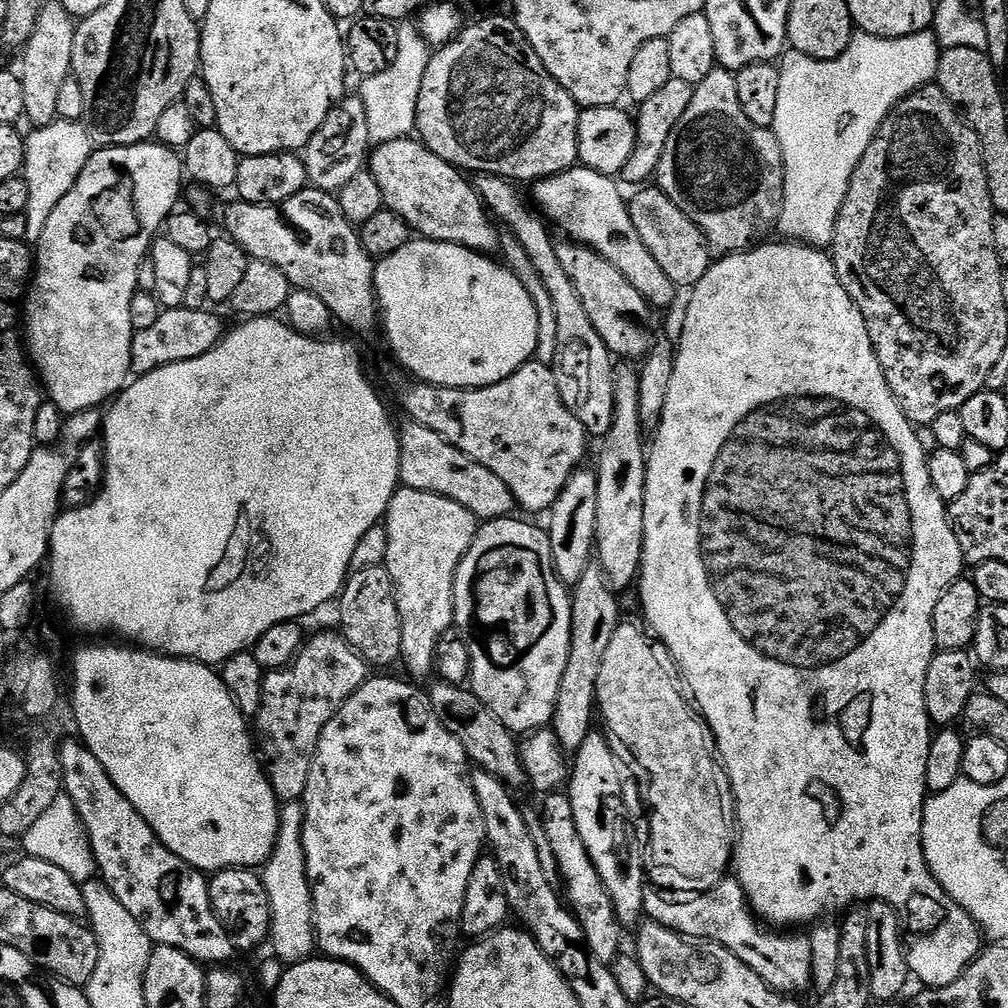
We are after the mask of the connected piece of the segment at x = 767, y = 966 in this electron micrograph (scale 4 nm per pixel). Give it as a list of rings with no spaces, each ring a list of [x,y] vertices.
[[[725,878],[715,884],[707,892],[702,892],[704,901],[697,904],[683,904],[679,898],[663,900],[660,896],[645,895],[644,907],[647,915],[653,921],[670,930],[680,932],[683,936],[693,936],[699,940],[712,940],[730,950],[766,986],[776,992],[785,994],[800,994],[796,992],[809,991],[812,988],[812,941],[807,935],[799,936],[796,930],[777,930],[772,926],[765,926],[752,911],[748,902],[748,895],[734,878]]]

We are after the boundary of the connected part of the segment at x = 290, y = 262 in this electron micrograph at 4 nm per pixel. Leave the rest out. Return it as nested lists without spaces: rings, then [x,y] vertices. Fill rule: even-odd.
[[[308,186],[280,204],[235,203],[224,212],[226,232],[249,258],[278,266],[293,289],[318,294],[346,327],[356,332],[377,327],[374,260],[362,246],[359,231],[342,214],[335,195]]]

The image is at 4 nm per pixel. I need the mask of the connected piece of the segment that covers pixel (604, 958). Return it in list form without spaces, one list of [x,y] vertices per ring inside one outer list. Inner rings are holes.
[[[563,791],[559,792],[549,792],[547,795],[543,797],[544,805],[540,808],[540,824],[544,827],[544,840],[543,843],[546,845],[548,843],[548,848],[552,851],[552,856],[556,859],[556,868],[560,871],[560,876],[564,879],[564,888],[562,884],[562,892],[566,897],[567,907],[572,909],[572,914],[575,916],[576,921],[582,926],[582,930],[584,931],[584,937],[586,938],[586,942],[588,943],[589,948],[591,948],[592,953],[594,954],[594,958],[598,958],[602,963],[611,965],[613,960],[616,959],[622,952],[622,947],[620,947],[620,935],[622,935],[622,929],[620,927],[620,923],[618,922],[618,918],[614,914],[614,906],[612,905],[612,899],[610,898],[610,894],[606,890],[606,886],[602,886],[602,878],[598,878],[598,870],[594,870],[594,862],[590,858],[590,854],[586,850],[586,842],[582,842],[582,834],[578,834],[578,826],[574,822],[574,806],[570,802],[570,798]]]

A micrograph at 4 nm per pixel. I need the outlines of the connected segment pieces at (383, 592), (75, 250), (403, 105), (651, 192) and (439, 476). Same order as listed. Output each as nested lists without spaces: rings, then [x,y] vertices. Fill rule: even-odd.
[[[367,568],[352,572],[338,597],[340,625],[346,643],[373,669],[388,670],[401,659],[402,622],[398,618],[398,602],[387,568]]]
[[[145,142],[143,144],[131,144],[121,148],[100,148],[93,151],[92,157],[86,162],[78,182],[74,182],[74,190],[54,206],[54,214],[50,214],[46,222],[46,230],[42,230],[42,238],[34,244],[34,271],[30,277],[30,287],[26,292],[26,307],[22,316],[28,320],[28,332],[26,328],[26,352],[34,365],[34,371],[51,403],[58,405],[60,411],[65,414],[74,412],[90,412],[99,409],[99,404],[107,405],[109,401],[124,391],[130,380],[132,367],[130,366],[130,346],[132,345],[132,323],[130,322],[130,302],[138,291],[138,266],[149,255],[149,251],[156,240],[158,233],[163,229],[165,220],[170,213],[177,211],[179,200],[182,200],[182,188],[180,183],[185,183],[186,173],[181,157],[173,149],[159,142]]]
[[[404,22],[398,27],[398,54],[394,62],[382,74],[363,77],[364,84],[358,89],[360,101],[366,108],[366,122],[370,126],[370,138],[373,145],[402,140],[413,135],[418,110],[418,94],[422,87],[422,78],[426,73],[430,57],[428,45],[415,23]]]
[[[644,186],[637,192],[640,193],[628,200],[628,213],[630,222],[634,222],[634,230],[638,230],[642,242],[646,242],[646,250],[654,254],[666,278],[670,278],[677,289],[690,290],[704,277],[709,264],[713,263],[714,256],[709,249],[708,239],[694,222],[690,222],[690,218],[686,218],[686,214],[682,214],[682,210],[678,210],[678,206],[674,206],[674,202],[670,202],[668,195],[658,186]]]
[[[408,420],[399,425],[400,433],[400,484],[414,490],[426,490],[430,494],[438,494],[466,506],[477,521],[502,520],[513,515],[514,501],[510,494],[510,486],[498,478],[498,474],[486,470],[478,462],[466,458],[462,450],[450,446],[442,434],[434,434],[434,430],[426,430],[418,422]]]

